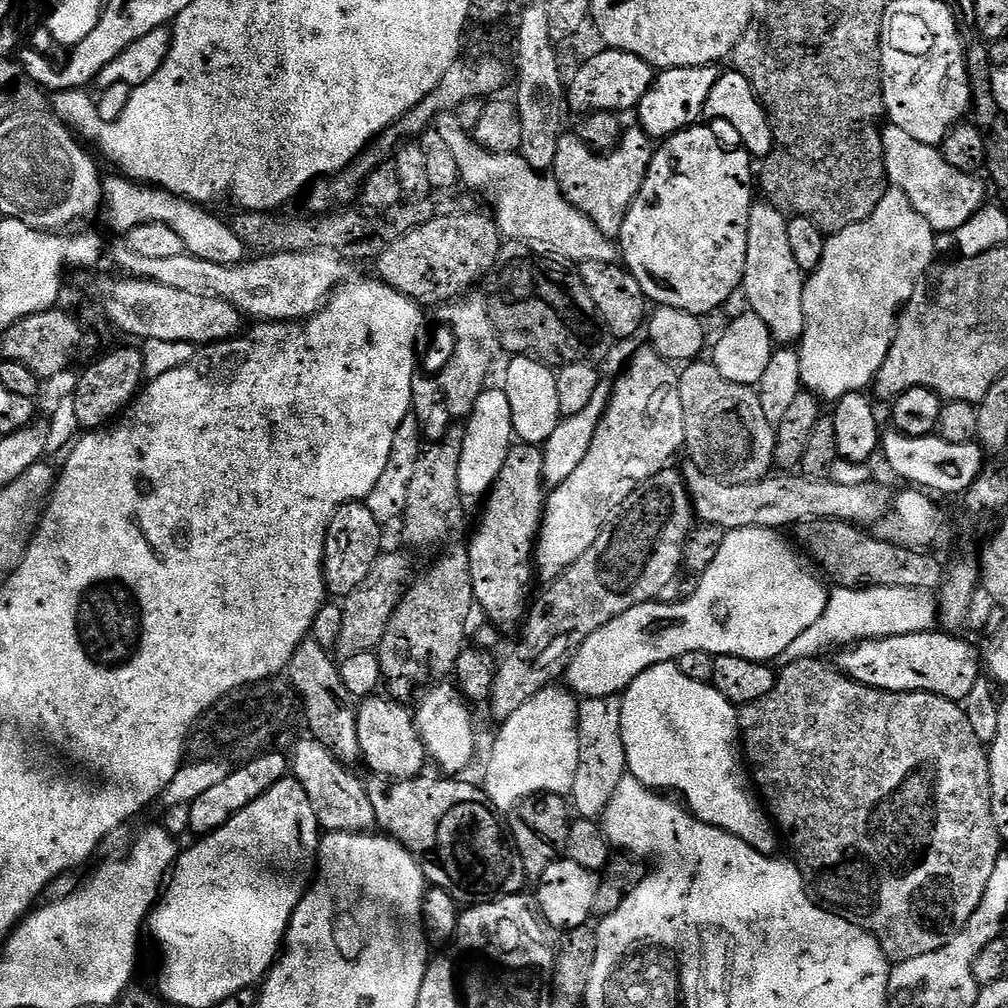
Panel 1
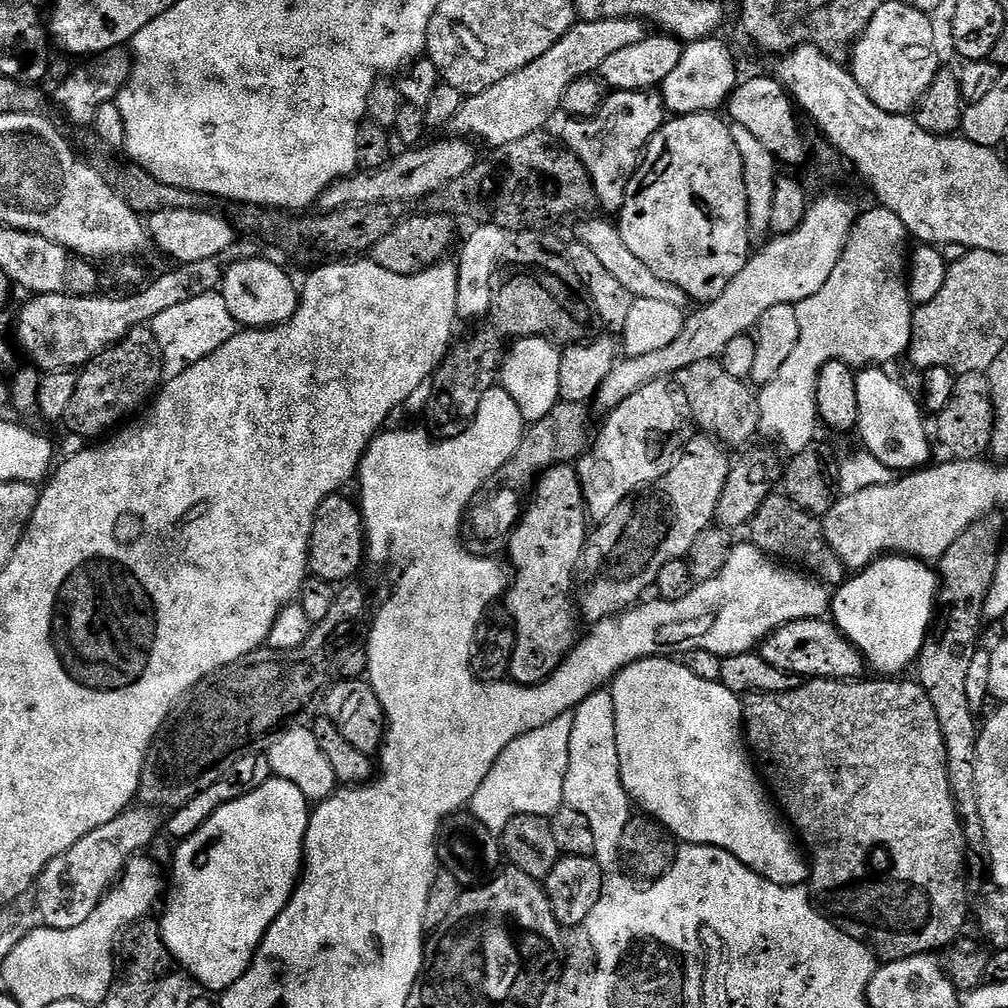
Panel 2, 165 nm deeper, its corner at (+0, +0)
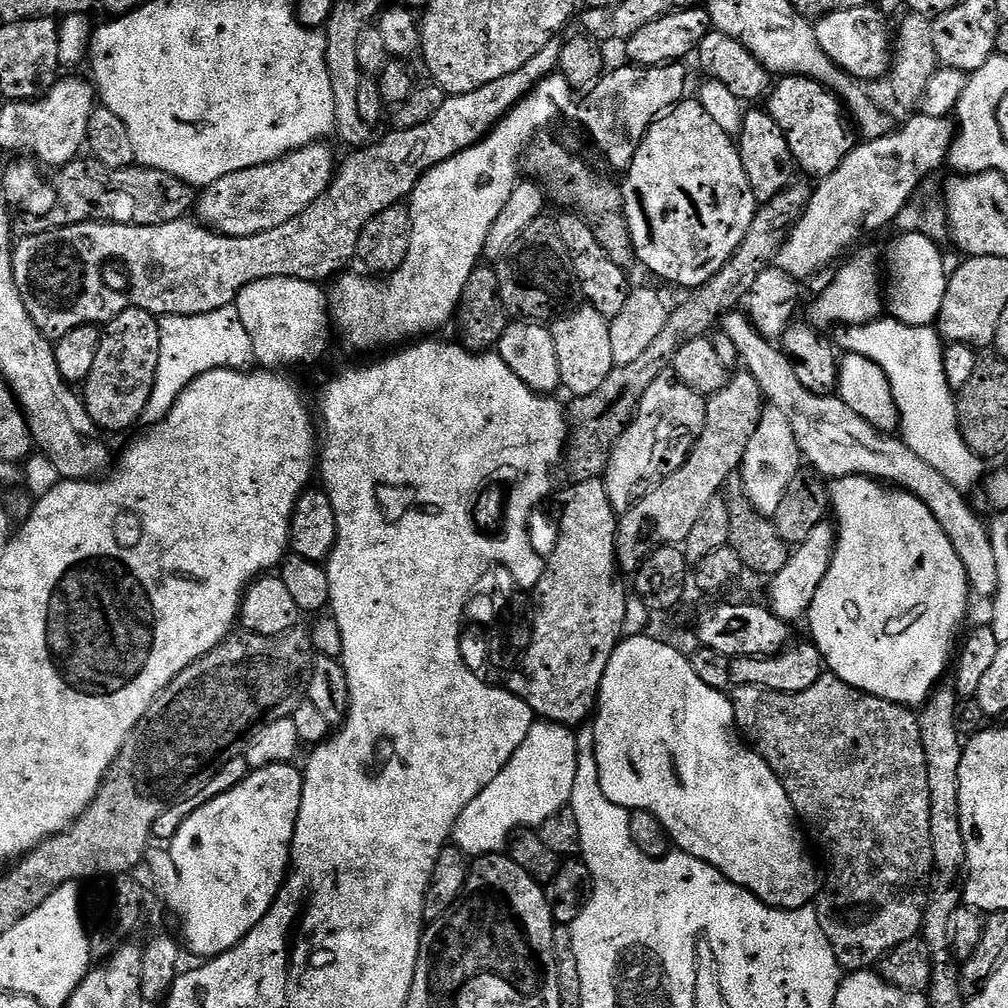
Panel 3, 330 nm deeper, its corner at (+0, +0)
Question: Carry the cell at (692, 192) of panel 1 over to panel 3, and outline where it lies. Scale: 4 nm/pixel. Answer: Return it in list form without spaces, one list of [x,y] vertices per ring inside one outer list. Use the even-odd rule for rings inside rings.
[[[685,98],[671,112],[653,122],[648,136],[642,142],[634,162],[622,180],[624,213],[630,226],[630,238],[637,261],[645,264],[654,275],[668,284],[677,284],[683,290],[701,288],[742,246],[746,232],[754,222],[758,205],[754,190],[742,170],[740,149],[733,137],[714,123],[714,118],[702,110],[699,99]]]

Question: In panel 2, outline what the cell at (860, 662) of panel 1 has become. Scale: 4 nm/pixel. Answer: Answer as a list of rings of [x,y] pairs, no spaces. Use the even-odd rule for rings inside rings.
[[[831,619],[792,620],[760,641],[758,654],[774,670],[789,672],[801,678],[854,681],[865,675],[866,665],[859,650],[844,637]]]

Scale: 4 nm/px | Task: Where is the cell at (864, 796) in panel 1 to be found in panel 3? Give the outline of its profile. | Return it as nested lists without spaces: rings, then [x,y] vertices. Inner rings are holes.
[[[821,674],[818,682],[814,682],[814,686],[810,686],[810,690],[802,690],[801,692],[771,692],[769,688],[759,688],[758,686],[736,686],[731,689],[730,699],[732,701],[732,709],[736,715],[736,727],[743,739],[750,745],[752,751],[757,752],[762,759],[770,766],[770,770],[774,770],[774,774],[782,782],[782,786],[786,790],[786,794],[790,798],[790,802],[794,806],[797,817],[802,821],[803,827],[810,833],[814,839],[820,843],[820,848],[824,851],[824,856],[828,859],[828,876],[823,881],[822,887],[814,901],[814,907],[818,914],[818,922],[822,926],[822,934],[826,934],[826,938],[830,942],[830,946],[834,950],[834,954],[838,958],[841,969],[845,973],[862,972],[871,969],[873,965],[881,960],[890,950],[894,950],[894,946],[902,946],[902,942],[917,939],[921,935],[924,926],[924,911],[930,899],[929,884],[930,877],[933,875],[932,870],[932,843],[930,842],[930,782],[926,774],[926,750],[922,750],[922,734],[920,733],[920,722],[917,713],[911,707],[903,704],[895,704],[889,700],[883,700],[877,696],[866,694],[862,690],[858,690],[854,686],[850,686],[846,682],[842,682],[842,678],[831,674]]]

